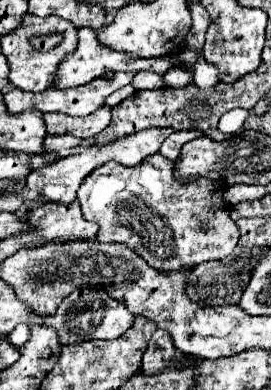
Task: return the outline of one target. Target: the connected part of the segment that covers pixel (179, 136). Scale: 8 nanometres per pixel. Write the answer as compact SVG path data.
M175 131L175 133L163 143L161 153L163 153L165 157L169 157L169 159L175 161L175 159L179 157L181 147L183 147L187 141L197 139L197 137L203 137L203 133L201 133L201 131Z

